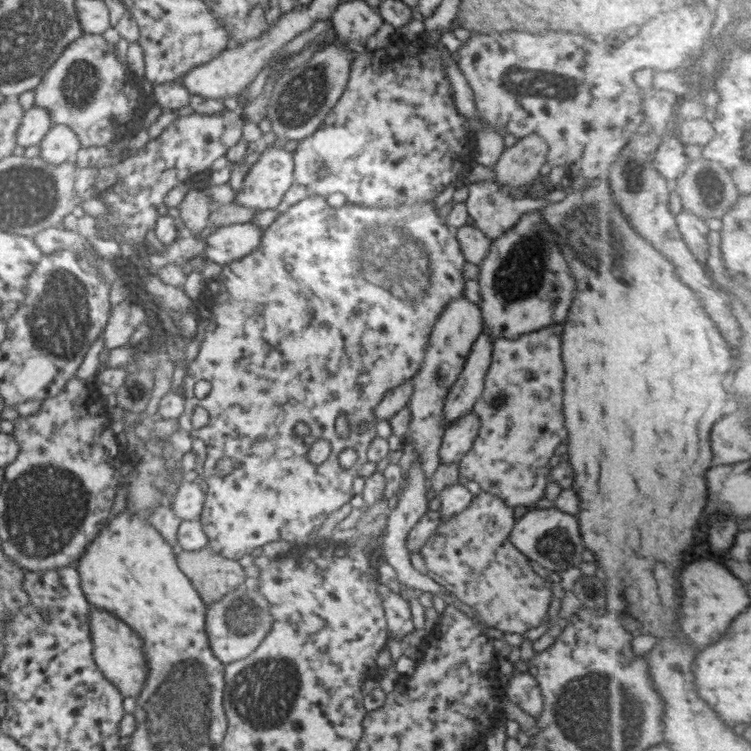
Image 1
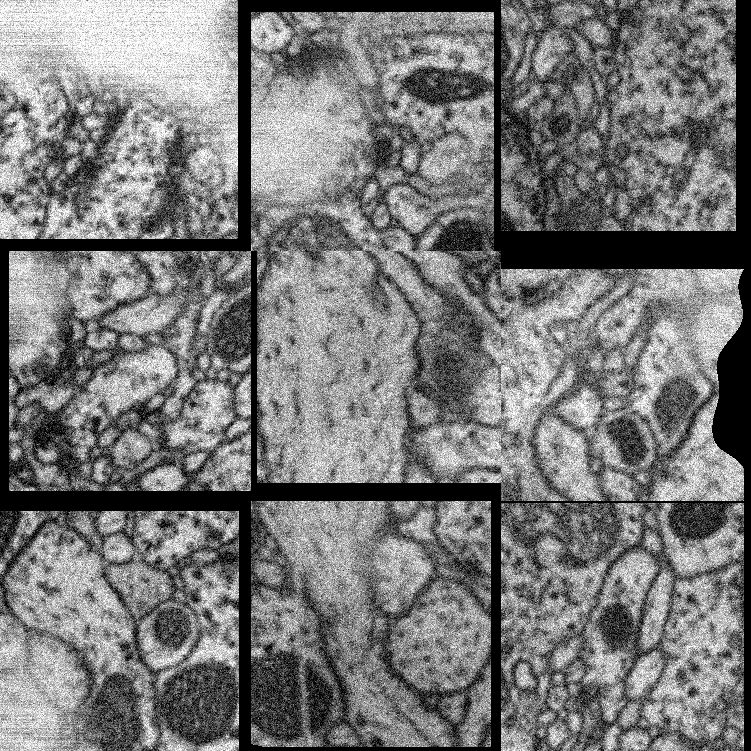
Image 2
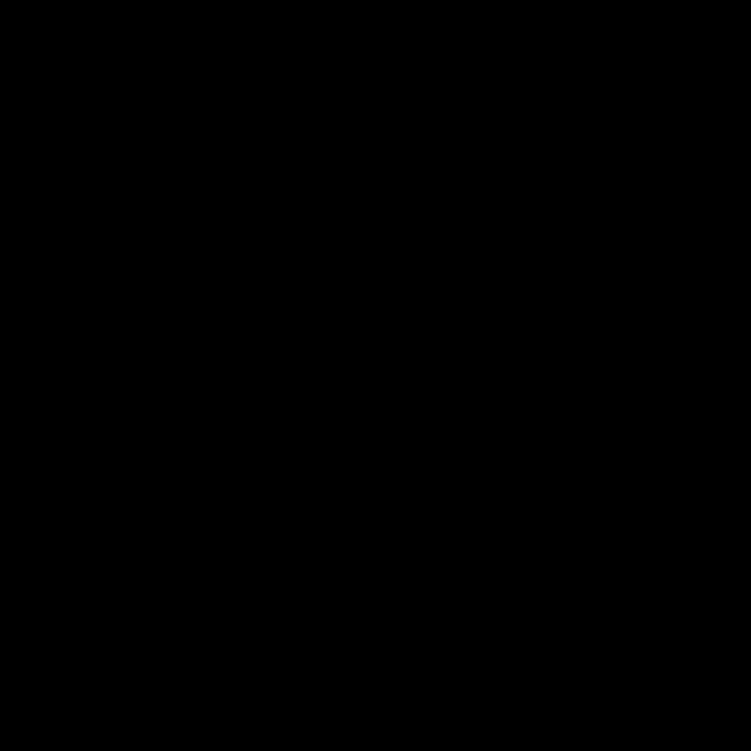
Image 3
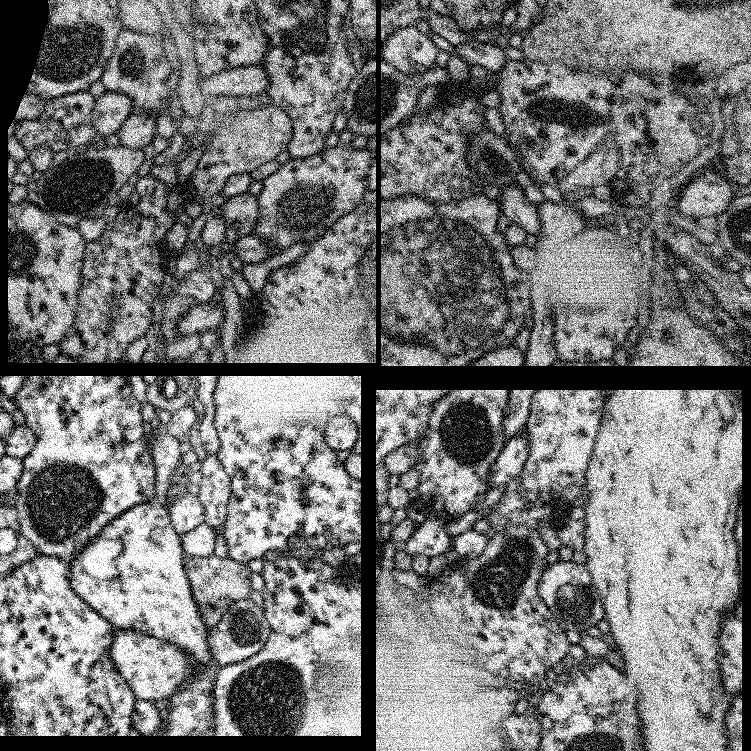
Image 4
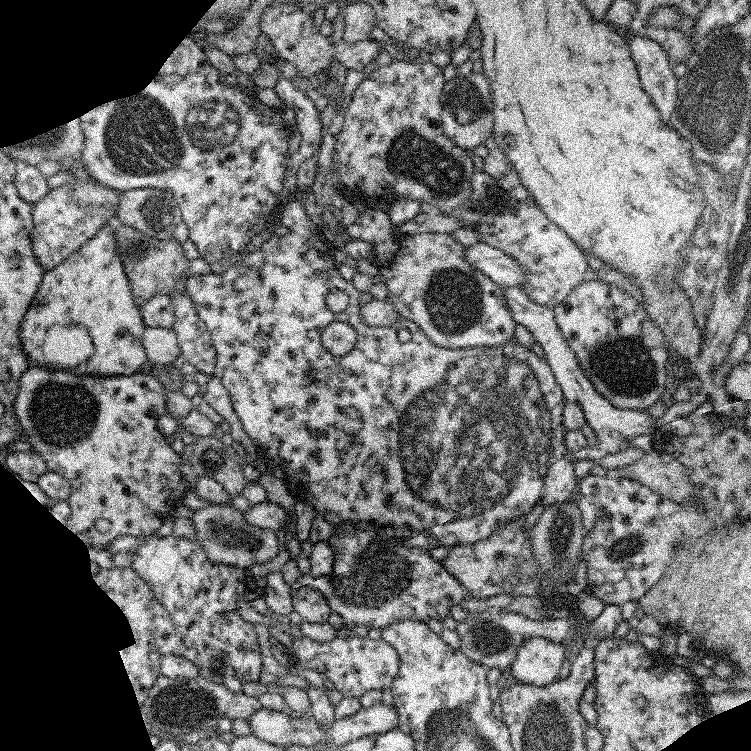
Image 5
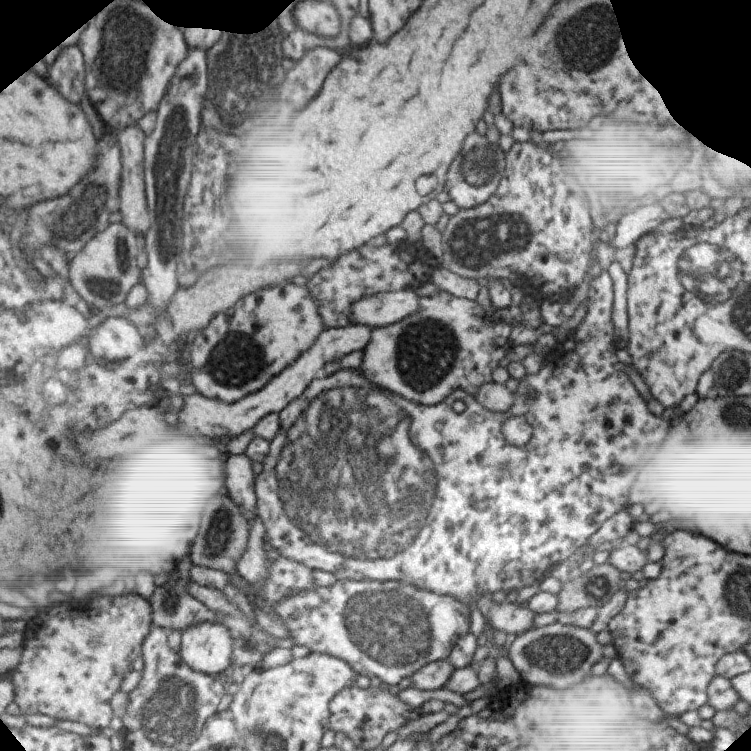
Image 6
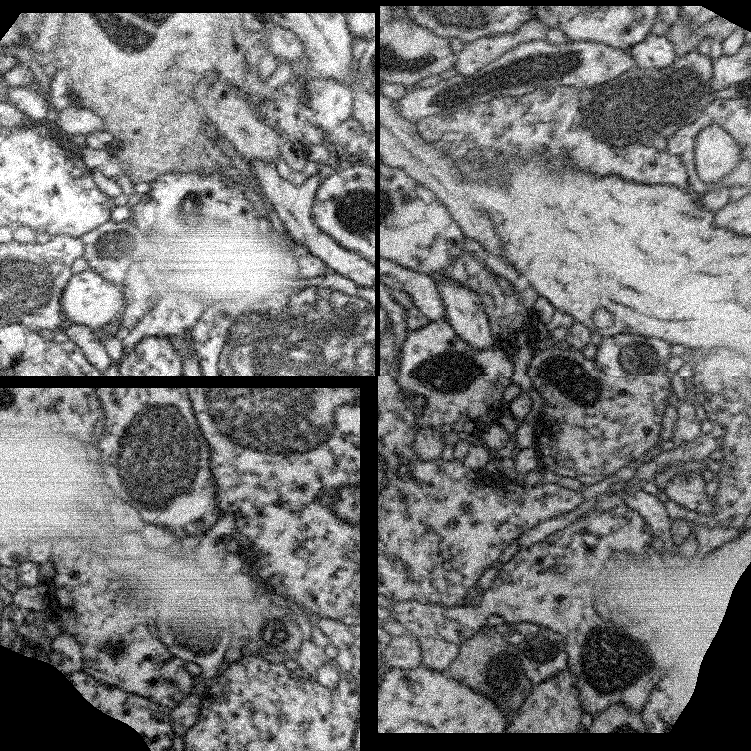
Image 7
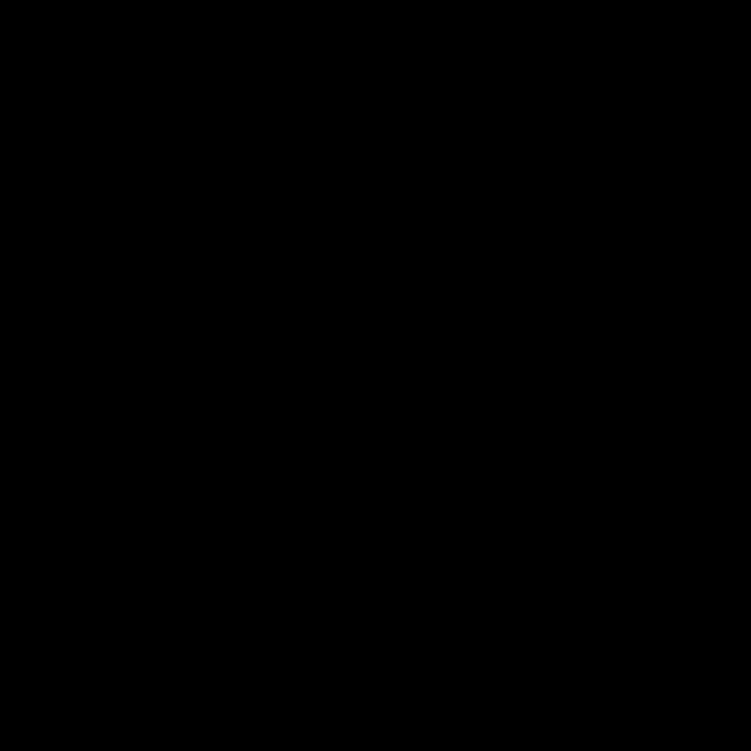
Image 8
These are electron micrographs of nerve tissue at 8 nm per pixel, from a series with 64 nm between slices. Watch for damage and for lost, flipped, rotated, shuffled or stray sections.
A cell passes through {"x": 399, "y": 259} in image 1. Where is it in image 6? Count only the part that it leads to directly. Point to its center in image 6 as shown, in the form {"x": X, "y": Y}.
{"x": 445, "y": 502}

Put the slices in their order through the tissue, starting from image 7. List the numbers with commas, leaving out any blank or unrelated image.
7, 6, 5, 4, 2, 1

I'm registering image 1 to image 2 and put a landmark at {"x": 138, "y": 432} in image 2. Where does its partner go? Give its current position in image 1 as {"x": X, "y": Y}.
{"x": 200, "y": 191}

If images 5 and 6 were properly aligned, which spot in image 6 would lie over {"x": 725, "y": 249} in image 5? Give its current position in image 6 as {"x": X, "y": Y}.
{"x": 183, "y": 215}

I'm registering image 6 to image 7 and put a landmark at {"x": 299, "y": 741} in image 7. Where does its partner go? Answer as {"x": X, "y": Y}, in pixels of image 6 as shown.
{"x": 706, "y": 603}

